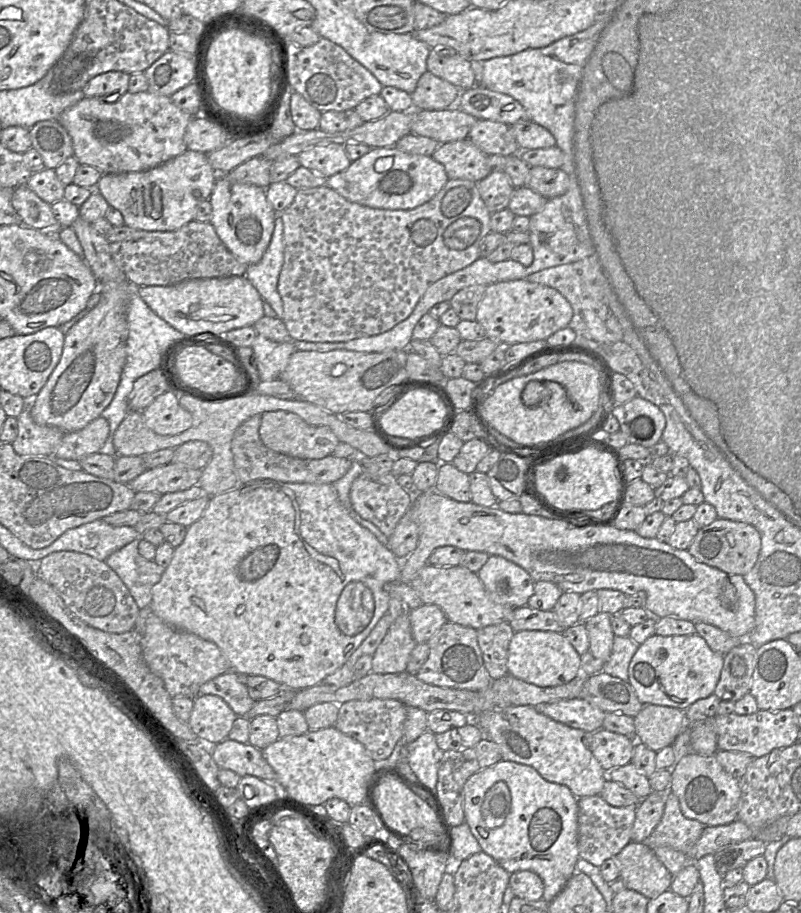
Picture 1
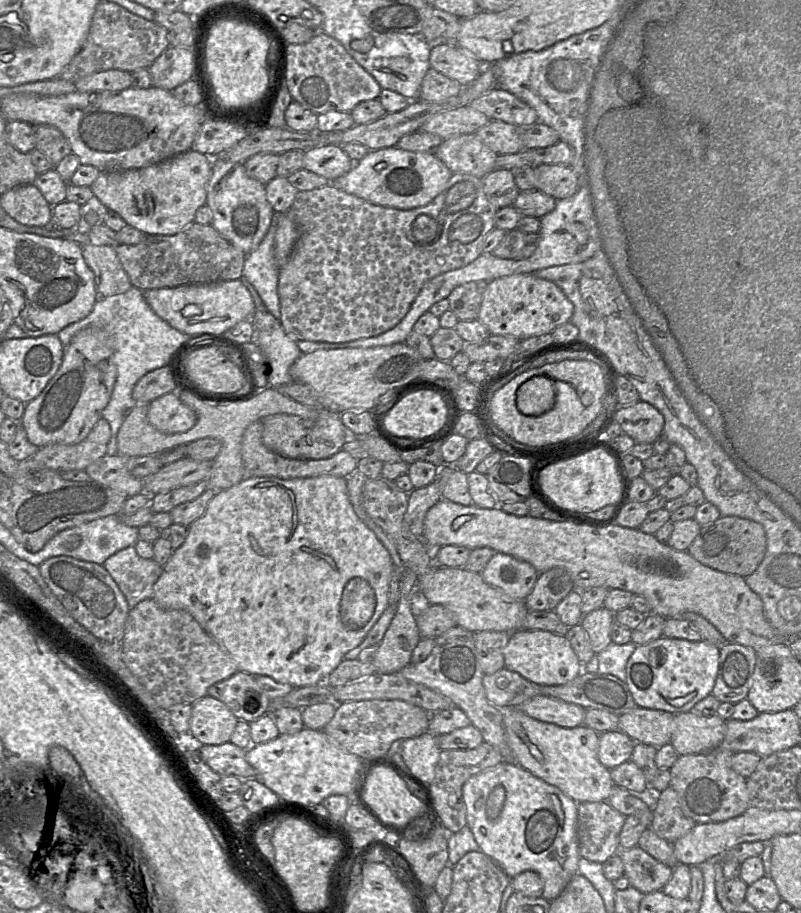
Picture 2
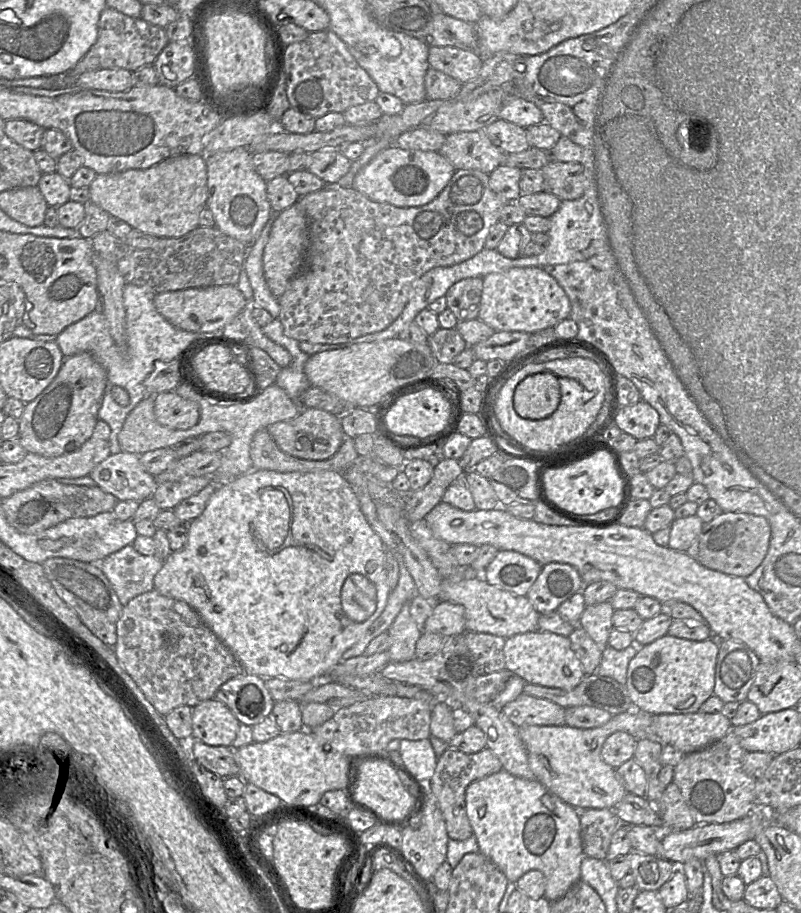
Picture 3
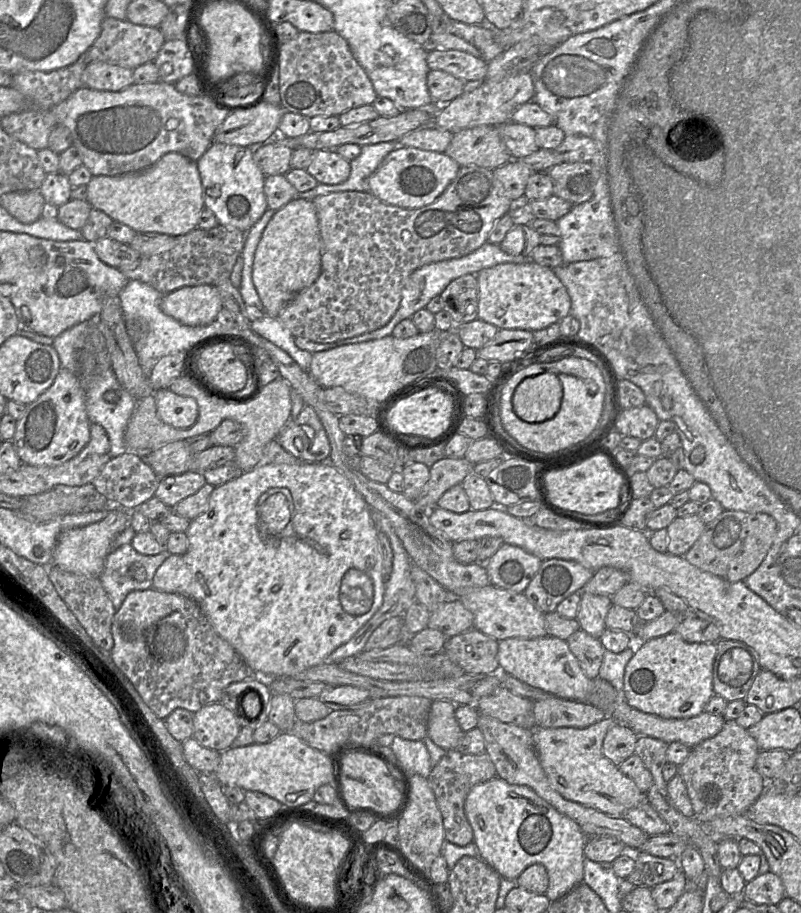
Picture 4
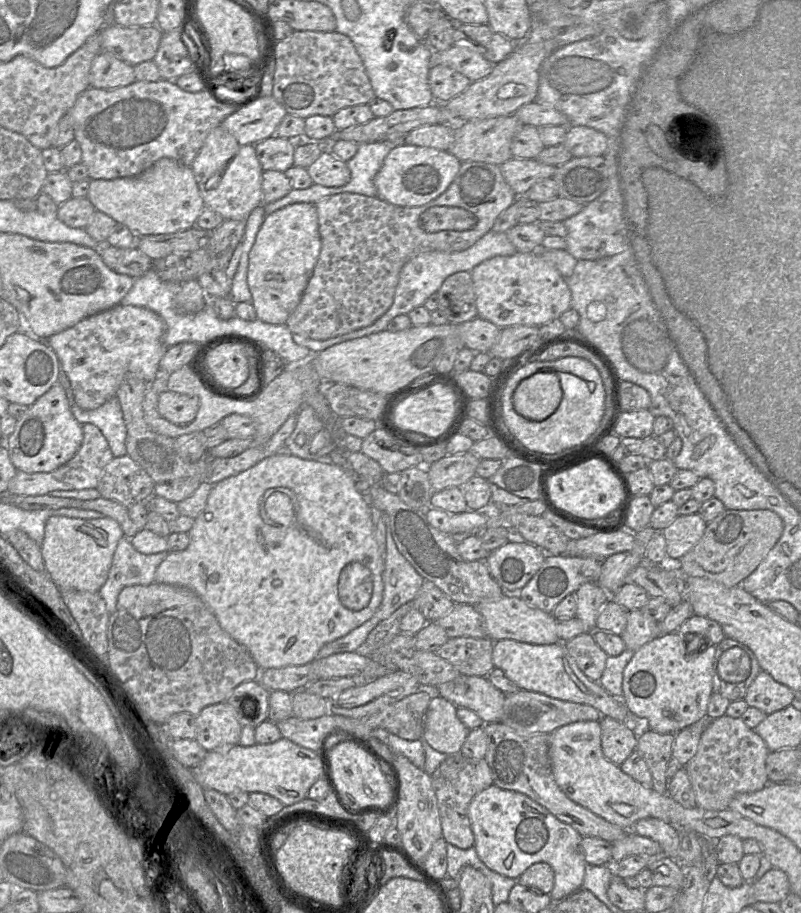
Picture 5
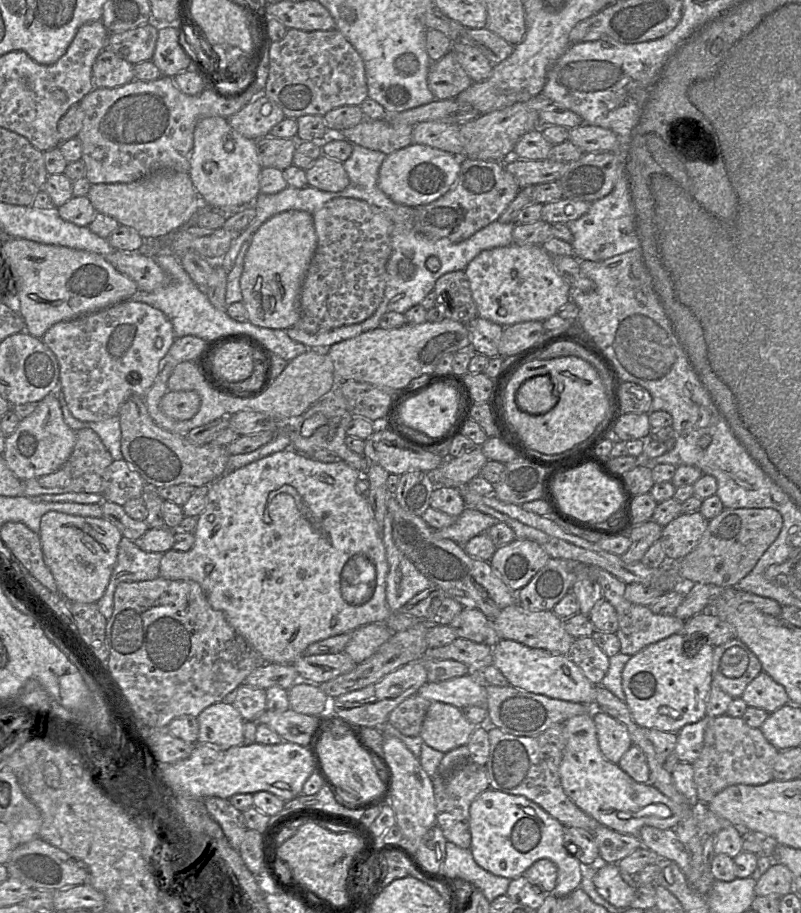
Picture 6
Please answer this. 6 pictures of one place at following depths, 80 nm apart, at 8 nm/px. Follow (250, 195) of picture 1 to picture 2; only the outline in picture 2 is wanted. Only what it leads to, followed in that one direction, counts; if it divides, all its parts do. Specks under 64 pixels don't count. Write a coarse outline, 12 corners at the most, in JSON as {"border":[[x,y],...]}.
{"border":[[212,158],[211,225],[246,254],[274,218],[244,163]]}

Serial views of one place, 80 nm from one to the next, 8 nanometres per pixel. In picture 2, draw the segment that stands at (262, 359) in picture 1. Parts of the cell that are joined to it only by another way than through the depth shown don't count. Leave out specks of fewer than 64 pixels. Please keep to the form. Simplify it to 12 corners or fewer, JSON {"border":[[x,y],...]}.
{"border":[[282,325],[256,330],[269,363],[268,387],[292,382],[290,368],[302,355]]}

